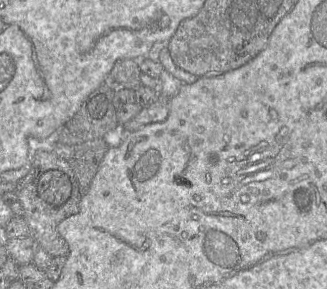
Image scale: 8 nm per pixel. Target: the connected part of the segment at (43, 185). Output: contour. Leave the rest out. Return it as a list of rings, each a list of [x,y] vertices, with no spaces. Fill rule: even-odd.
[[[49,147],[32,152],[29,172],[16,183],[18,200],[23,208],[23,218],[30,229],[36,246],[42,247],[53,257],[66,257],[69,253],[67,242],[57,231],[58,224],[68,216],[80,211],[82,191],[69,161],[57,156]]]

